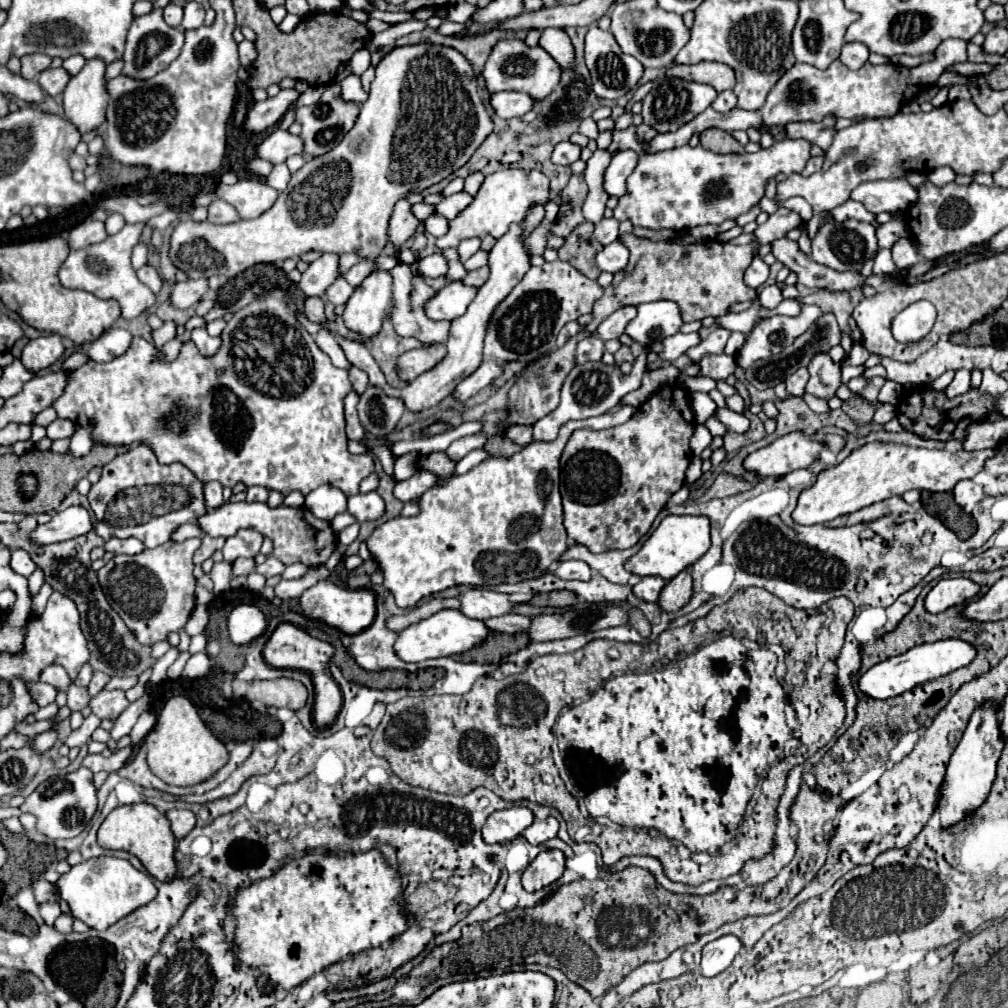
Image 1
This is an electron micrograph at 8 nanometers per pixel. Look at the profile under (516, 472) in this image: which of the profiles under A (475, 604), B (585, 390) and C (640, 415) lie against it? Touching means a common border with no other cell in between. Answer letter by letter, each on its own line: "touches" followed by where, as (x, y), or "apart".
A: touches (481, 586)
B: touches (570, 421)
C: touches (560, 467)

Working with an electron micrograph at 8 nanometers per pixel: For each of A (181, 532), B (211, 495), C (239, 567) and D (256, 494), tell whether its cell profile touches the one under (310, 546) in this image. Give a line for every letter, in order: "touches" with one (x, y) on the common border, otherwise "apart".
A: touches (199, 527)
B: touches (216, 507)
C: apart
D: touches (255, 501)

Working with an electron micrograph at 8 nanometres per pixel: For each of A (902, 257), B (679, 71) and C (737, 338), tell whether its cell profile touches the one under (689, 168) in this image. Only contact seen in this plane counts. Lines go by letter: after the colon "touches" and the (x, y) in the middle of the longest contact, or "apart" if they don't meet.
A: apart
B: apart
C: apart

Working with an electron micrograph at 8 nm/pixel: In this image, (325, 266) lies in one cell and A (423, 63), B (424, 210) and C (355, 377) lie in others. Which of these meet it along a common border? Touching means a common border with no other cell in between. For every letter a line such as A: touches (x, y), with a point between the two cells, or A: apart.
A: touches (331, 253)
B: apart
C: apart

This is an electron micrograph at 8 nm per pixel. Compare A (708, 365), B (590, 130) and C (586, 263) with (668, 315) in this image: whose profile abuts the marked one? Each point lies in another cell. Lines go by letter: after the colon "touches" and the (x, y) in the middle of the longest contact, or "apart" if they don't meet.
A: apart
B: apart
C: apart

